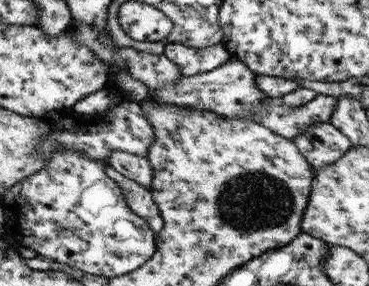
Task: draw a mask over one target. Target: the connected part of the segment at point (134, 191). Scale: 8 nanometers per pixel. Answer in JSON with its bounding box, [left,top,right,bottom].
[106,165,163,234]

